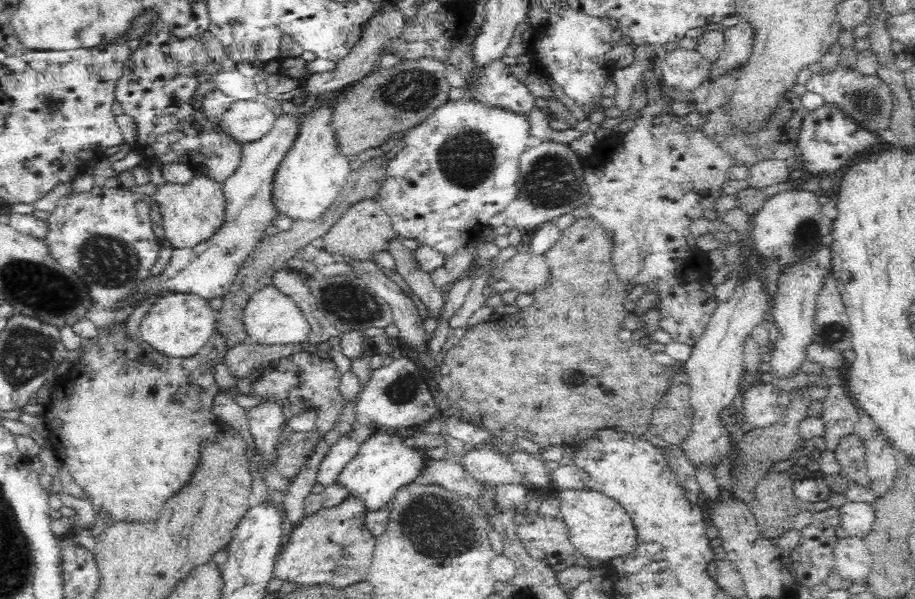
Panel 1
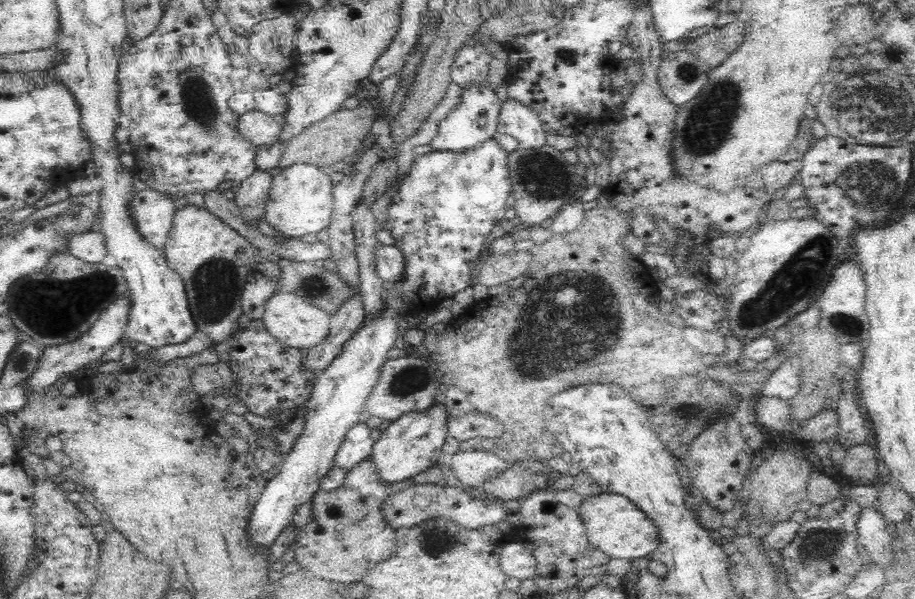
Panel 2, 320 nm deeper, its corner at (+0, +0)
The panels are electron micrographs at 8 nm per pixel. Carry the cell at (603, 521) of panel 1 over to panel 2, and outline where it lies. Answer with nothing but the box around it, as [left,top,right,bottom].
[577,492,661,561]

